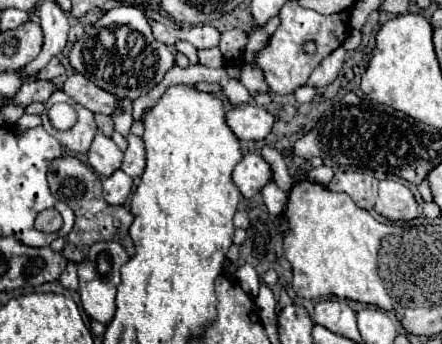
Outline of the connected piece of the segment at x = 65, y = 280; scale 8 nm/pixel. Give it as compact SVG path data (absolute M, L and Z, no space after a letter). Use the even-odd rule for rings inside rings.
M68 263L68 267L64 269L64 273L60 275L60 283L66 287L66 289L78 289L78 277L76 277L76 265L74 263Z

